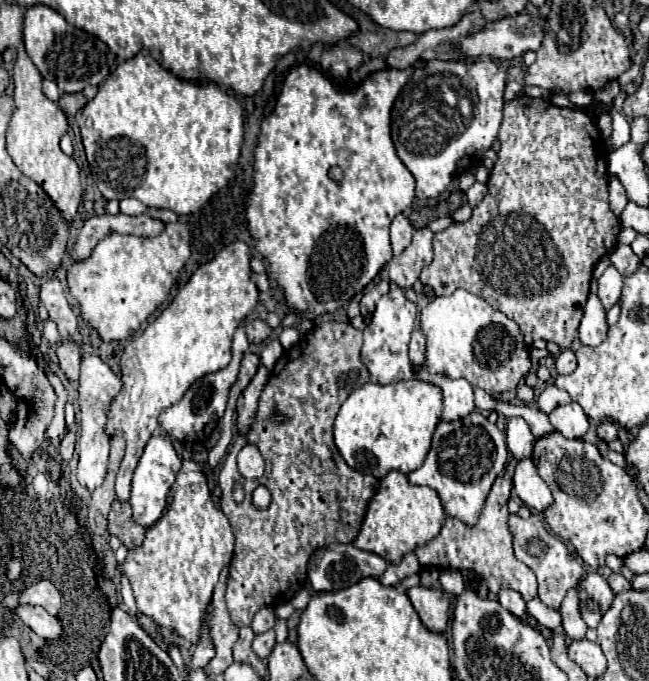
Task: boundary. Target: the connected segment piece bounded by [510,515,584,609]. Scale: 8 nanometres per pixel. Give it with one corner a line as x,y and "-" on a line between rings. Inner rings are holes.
510,515
510,531
514,535
514,553
516,557
526,563
534,575
538,577
538,597
544,605
558,609
566,591
576,587
580,577
584,575
584,565
578,557
574,557
568,547
546,529
546,523
540,515
530,515
522,519
518,515

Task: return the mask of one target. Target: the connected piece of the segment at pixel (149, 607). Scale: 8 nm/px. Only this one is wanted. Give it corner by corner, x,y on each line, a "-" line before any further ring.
184,461
176,475
170,507
148,527
142,547
128,551
118,571
128,575
138,611
196,645
214,585
218,583
222,567
230,563
232,549
234,535
230,523
226,515
214,507
202,469
194,461

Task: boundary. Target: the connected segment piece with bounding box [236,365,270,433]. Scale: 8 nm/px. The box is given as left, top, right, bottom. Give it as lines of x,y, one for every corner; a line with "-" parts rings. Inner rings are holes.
260,365
254,379
250,381
250,385
238,397
238,423
236,425
238,425
240,433
246,433
246,429
250,429
250,421
254,419
258,397
268,381
268,375
270,375
270,371
264,365

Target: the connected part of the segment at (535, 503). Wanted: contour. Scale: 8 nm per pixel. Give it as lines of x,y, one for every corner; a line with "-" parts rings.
520,459
516,463
514,489
522,499
522,503
530,509
536,509
538,513
544,513
554,501
548,485
538,475
538,469
532,463
532,459

